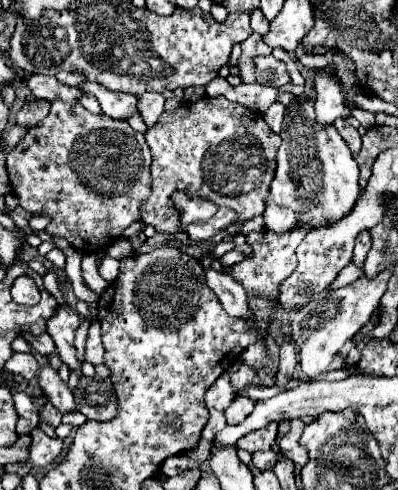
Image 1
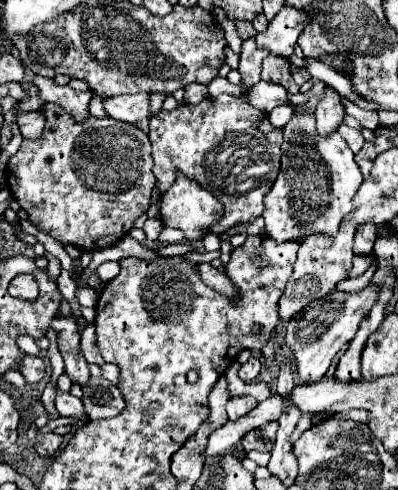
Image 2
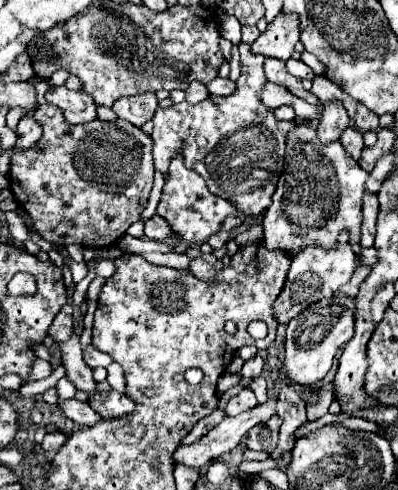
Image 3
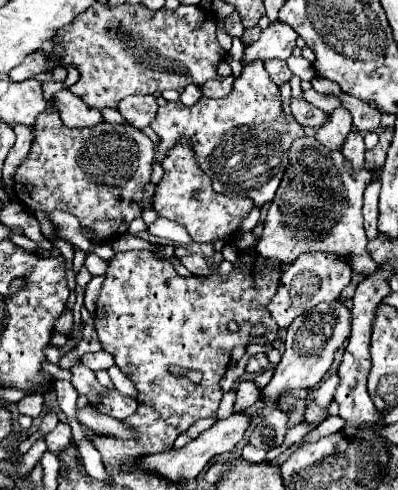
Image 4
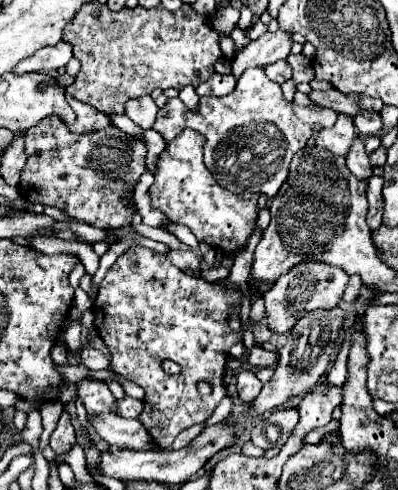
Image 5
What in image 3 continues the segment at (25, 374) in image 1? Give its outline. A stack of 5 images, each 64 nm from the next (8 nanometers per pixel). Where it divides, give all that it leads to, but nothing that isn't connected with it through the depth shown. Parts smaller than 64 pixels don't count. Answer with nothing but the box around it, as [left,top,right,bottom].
[32,358,52,380]

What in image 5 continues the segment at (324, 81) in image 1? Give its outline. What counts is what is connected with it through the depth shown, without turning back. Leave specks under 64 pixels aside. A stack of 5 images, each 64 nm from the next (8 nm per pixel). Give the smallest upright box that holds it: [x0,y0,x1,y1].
[316,114,356,156]

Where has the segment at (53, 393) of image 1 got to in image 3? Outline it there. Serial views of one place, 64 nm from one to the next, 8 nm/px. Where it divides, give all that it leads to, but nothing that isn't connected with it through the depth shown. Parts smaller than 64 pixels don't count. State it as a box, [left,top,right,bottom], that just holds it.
[60,400,106,428]

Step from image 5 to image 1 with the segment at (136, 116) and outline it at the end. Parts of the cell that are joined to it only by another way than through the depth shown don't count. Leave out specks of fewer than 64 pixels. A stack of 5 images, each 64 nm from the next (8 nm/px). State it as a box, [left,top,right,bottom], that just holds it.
[80,82,138,120]

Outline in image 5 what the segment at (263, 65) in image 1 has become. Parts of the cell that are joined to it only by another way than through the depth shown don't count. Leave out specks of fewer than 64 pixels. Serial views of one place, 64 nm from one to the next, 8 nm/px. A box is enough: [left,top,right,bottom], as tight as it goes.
[264,60,292,84]

